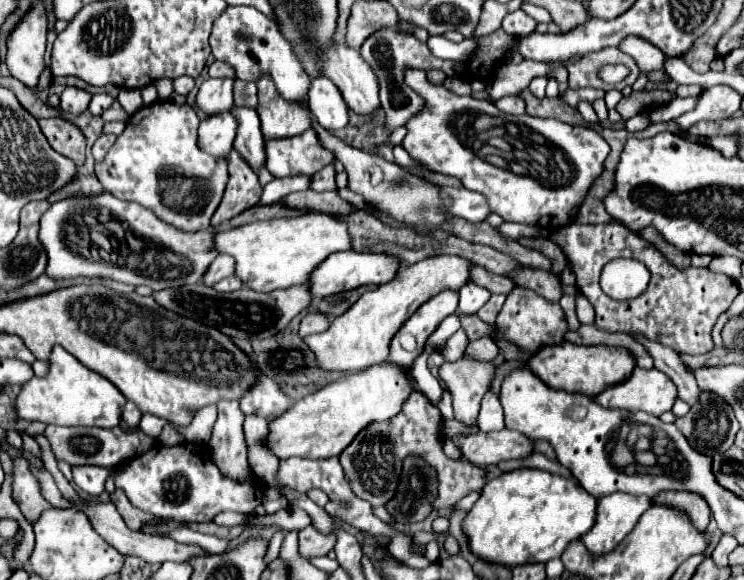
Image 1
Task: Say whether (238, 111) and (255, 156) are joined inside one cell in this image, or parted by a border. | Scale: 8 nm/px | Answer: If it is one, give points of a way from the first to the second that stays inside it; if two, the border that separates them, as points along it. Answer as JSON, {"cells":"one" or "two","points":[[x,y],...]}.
{"cells":"one","points":[[254,135]]}

